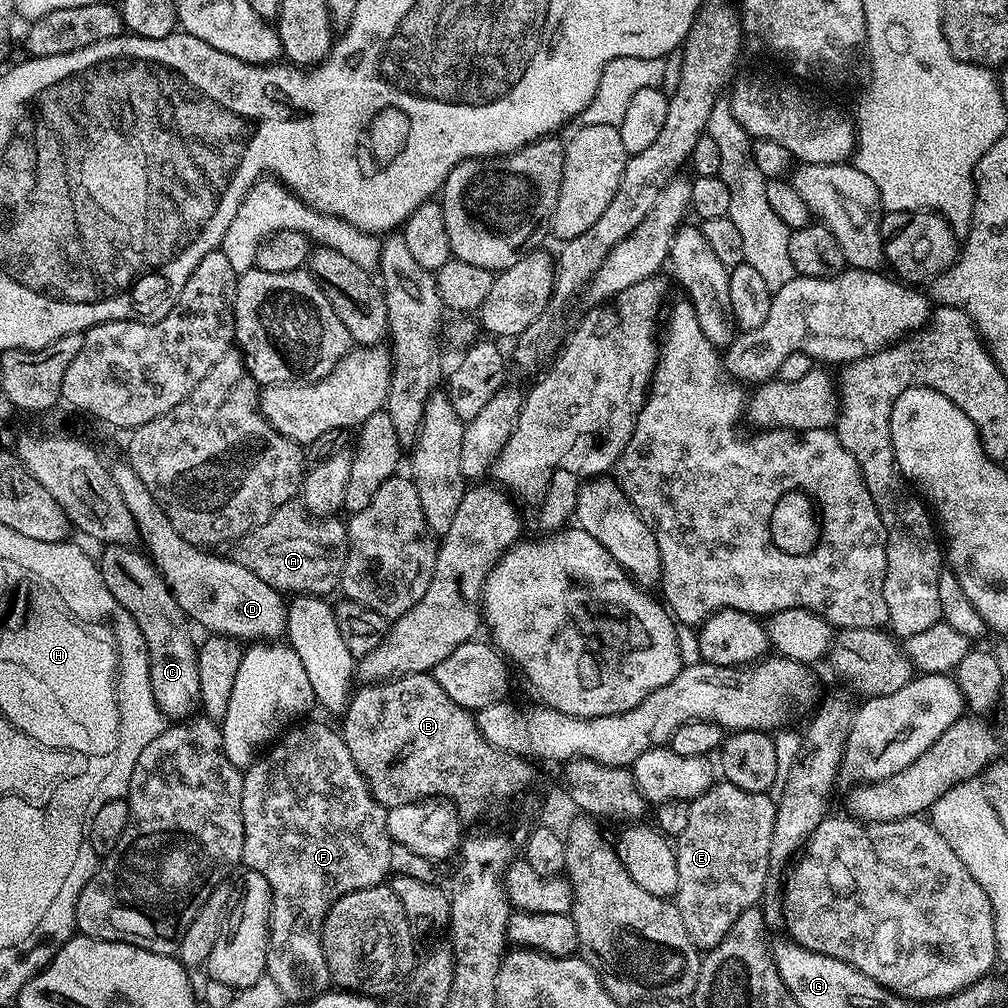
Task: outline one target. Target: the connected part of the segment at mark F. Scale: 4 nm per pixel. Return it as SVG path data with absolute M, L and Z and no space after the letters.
M301 723L301 728L293 727L291 730L285 731L283 735L279 737L278 742L273 743L271 747L267 749L268 756L261 755L246 771L244 772L244 785L242 786L242 826L244 827L244 841L242 842L242 854L240 855L243 867L250 872L257 872L262 874L262 878L266 878L266 882L270 886L272 891L272 913L268 919L268 967L266 974L270 979L274 980L278 989L281 990L281 994L285 1001L290 1000L301 1000L301 1002L307 1002L315 1000L317 996L324 995L325 992L329 991L330 985L332 984L332 975L330 970L326 966L326 958L324 957L324 948L320 945L320 936L324 933L324 919L326 914L330 910L330 906L334 906L334 902L338 902L338 898L342 898L346 894L350 894L354 890L366 890L367 888L373 888L379 884L385 883L390 876L390 850L392 849L393 842L388 836L388 827L386 826L386 818L388 813L383 804L377 802L372 796L372 792L368 789L368 783L364 780L364 775L358 770L358 766L354 766L354 758L350 758L350 750L346 750L346 742L344 741L343 735L339 731L336 732L328 724L304 724Z

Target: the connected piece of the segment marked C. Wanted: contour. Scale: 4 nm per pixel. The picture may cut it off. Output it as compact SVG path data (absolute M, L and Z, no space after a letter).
M110 544L103 549L104 553L98 556L102 582L106 582L106 590L114 594L118 606L126 610L134 618L142 638L146 642L148 651L148 673L150 674L150 690L154 696L154 702L159 706L160 712L172 722L180 722L185 718L191 717L200 706L200 691L198 690L198 651L197 641L192 641L193 629L190 627L188 616L178 606L174 594L168 588L155 565L141 552L135 552L137 549L123 544Z

